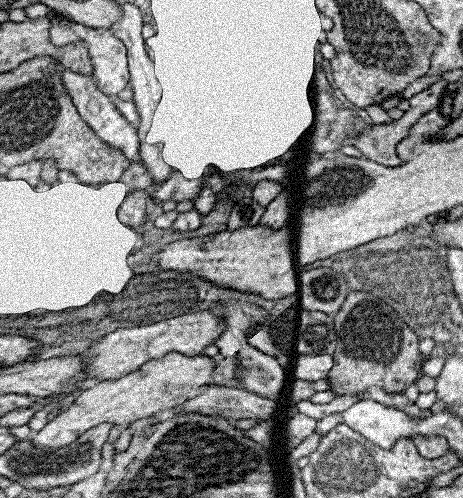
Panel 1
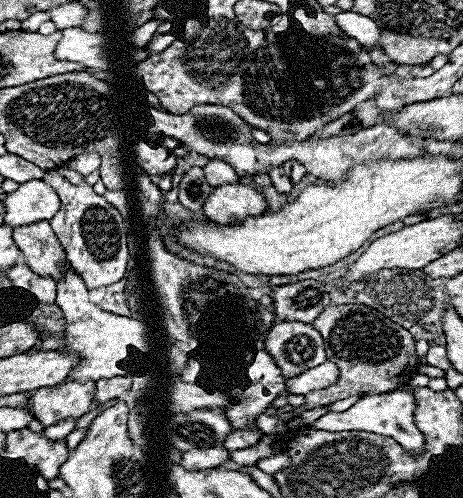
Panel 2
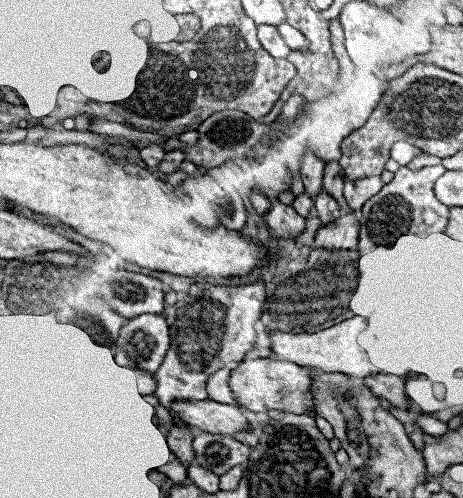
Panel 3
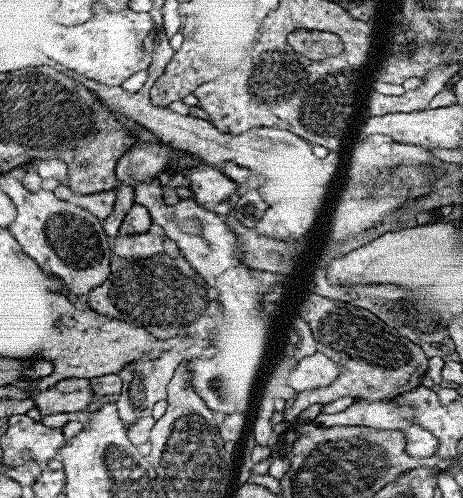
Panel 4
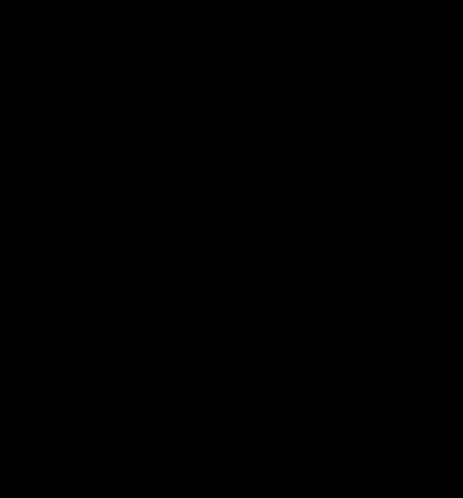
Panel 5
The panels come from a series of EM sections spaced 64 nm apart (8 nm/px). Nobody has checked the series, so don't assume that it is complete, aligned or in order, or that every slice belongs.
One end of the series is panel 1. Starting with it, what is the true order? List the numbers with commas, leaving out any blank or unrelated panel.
1, 3, 2, 4

